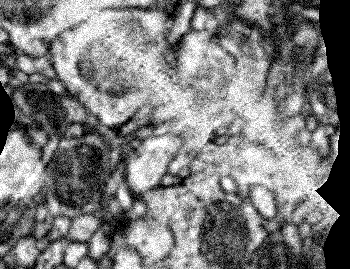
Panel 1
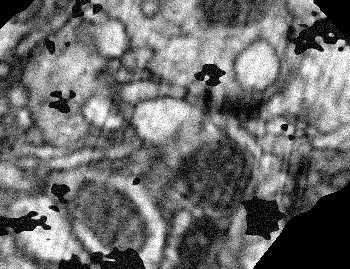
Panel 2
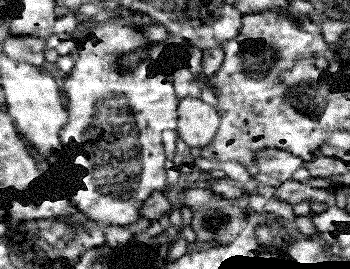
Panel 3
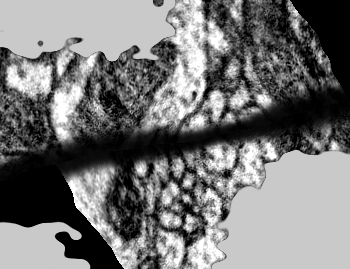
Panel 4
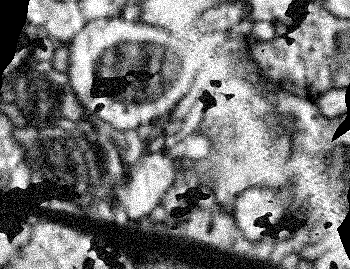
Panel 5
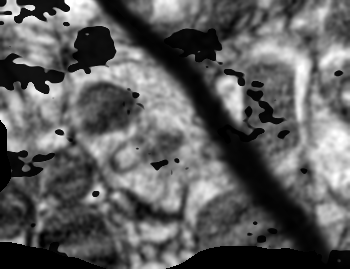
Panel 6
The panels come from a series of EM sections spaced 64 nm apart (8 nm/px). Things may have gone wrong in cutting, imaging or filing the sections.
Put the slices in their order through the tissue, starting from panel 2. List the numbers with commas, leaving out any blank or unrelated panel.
2, 5, 1, 6, 3, 4

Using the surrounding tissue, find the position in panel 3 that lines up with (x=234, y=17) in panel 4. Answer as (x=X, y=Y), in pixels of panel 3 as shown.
(x=127, y=2)

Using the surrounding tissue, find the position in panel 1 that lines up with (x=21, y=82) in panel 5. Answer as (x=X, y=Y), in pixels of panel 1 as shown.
(x=21, y=100)

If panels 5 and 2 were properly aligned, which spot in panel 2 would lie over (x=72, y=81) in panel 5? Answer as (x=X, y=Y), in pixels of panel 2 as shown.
(x=161, y=244)

